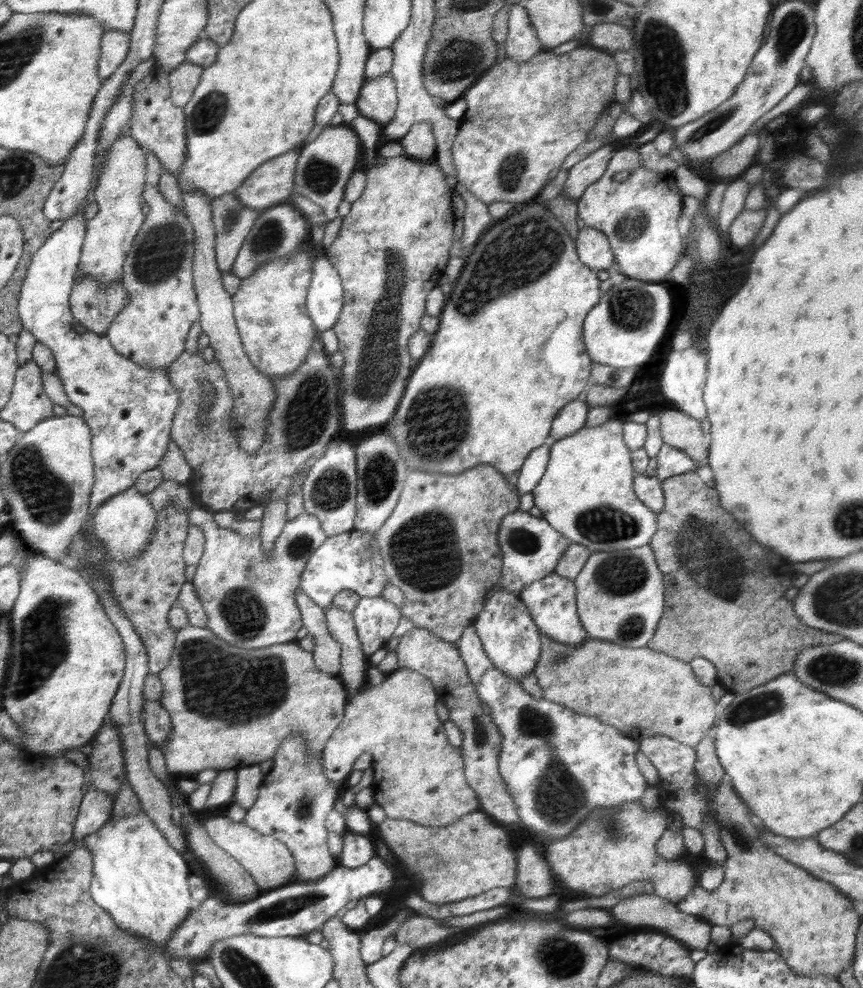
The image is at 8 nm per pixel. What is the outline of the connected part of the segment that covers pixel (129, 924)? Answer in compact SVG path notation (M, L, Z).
M142 811L134 815L114 816L109 824L86 836L84 843L93 854L93 878L89 891L94 903L104 907L122 930L143 936L151 944L160 944L164 950L170 935L193 913L196 904L189 889L191 869L184 856L169 843L153 819Z

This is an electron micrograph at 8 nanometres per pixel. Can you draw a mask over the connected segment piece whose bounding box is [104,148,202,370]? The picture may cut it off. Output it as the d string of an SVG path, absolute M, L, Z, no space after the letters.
M147 148L145 157L148 159L148 179L145 181L144 195L146 204L150 206L150 214L146 218L142 234L137 234L138 242L133 242L134 250L129 250L130 260L126 261L126 278L121 278L122 286L129 294L129 302L104 336L120 354L137 363L138 366L152 370L152 368L169 366L181 357L185 351L185 341L188 340L189 332L194 325L200 324L202 314L194 283L195 227L188 213L184 211L184 207L173 206L173 203L170 203L164 192L160 190L163 173L160 159Z

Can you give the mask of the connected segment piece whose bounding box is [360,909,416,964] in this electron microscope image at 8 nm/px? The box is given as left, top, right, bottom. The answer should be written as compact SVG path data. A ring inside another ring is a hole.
M411 909L400 910L392 920L386 922L384 926L373 928L370 930L364 929L363 945L360 948L361 958L368 964L376 962L381 957L382 944L391 934L395 934L398 927L406 920L410 919L416 913L413 913Z

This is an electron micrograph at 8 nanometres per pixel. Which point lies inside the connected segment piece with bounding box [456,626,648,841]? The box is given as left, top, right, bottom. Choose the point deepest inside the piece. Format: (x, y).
(557, 765)

